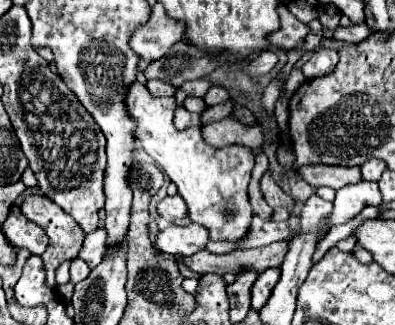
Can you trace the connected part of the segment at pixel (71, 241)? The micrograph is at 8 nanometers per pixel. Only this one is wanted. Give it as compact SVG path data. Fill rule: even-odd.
M32 195L32 197L28 197L26 203L22 205L22 213L24 213L26 219L34 221L36 225L40 225L40 227L46 231L48 239L50 239L46 251L42 253L42 261L44 261L44 267L46 267L46 283L48 283L48 287L54 289L54 287L56 287L54 271L58 269L60 263L78 257L86 233L82 231L82 227L80 227L64 209L60 209L56 203L52 203L52 201L50 201L48 197L44 197L44 195Z

